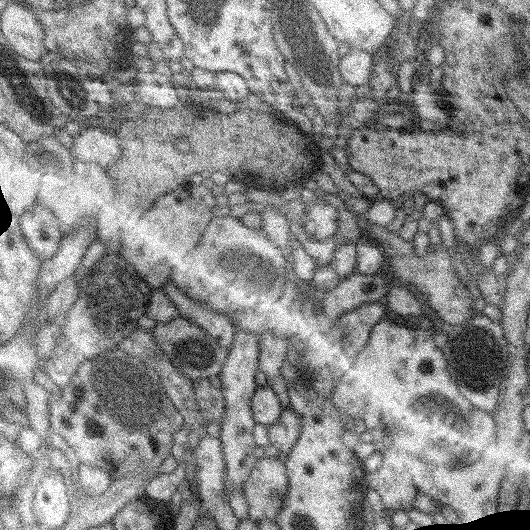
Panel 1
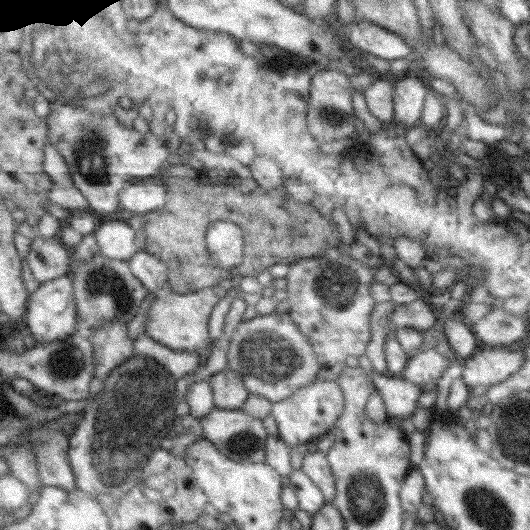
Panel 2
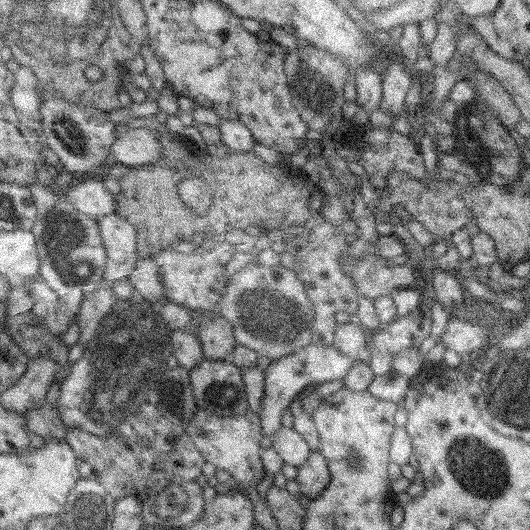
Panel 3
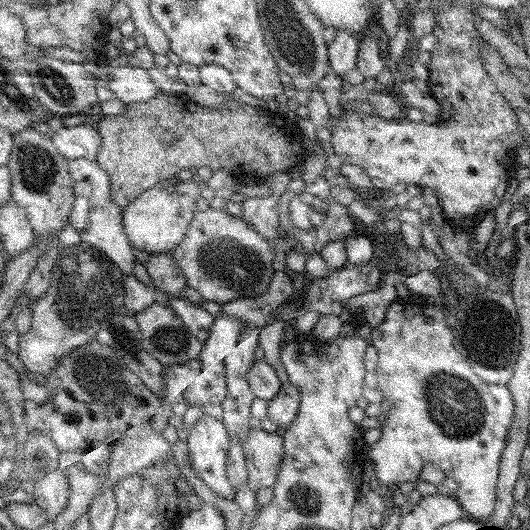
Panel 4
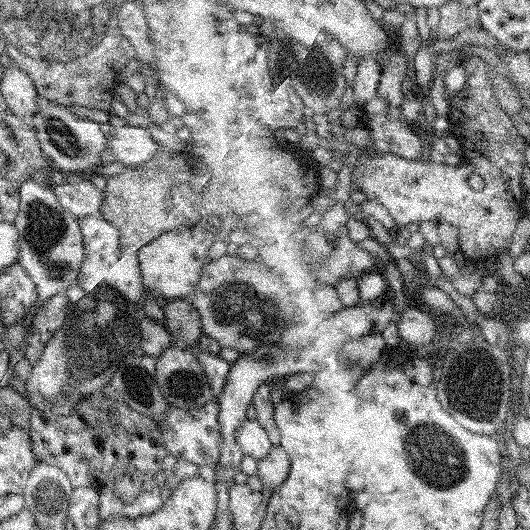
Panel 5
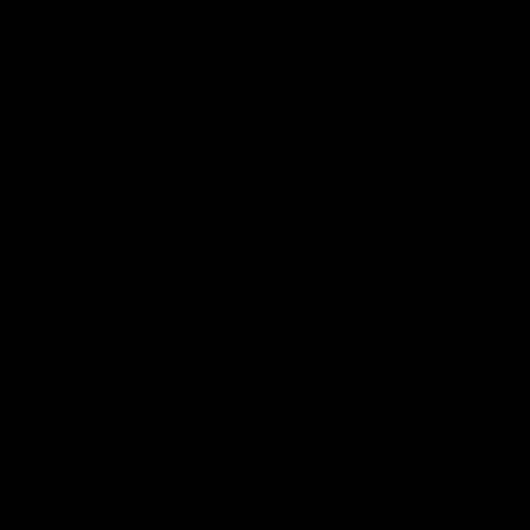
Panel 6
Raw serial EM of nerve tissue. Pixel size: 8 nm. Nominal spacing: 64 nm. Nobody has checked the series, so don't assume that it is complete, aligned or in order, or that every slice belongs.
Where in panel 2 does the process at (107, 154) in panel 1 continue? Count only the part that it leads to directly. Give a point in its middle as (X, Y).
(117, 240)

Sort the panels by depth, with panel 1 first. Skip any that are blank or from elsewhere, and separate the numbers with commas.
1, 4, 5, 3, 2

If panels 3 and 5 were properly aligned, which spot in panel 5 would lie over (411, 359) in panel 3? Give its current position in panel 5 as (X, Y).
(372, 344)

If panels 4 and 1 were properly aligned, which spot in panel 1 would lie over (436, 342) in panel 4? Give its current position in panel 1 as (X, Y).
(423, 364)

